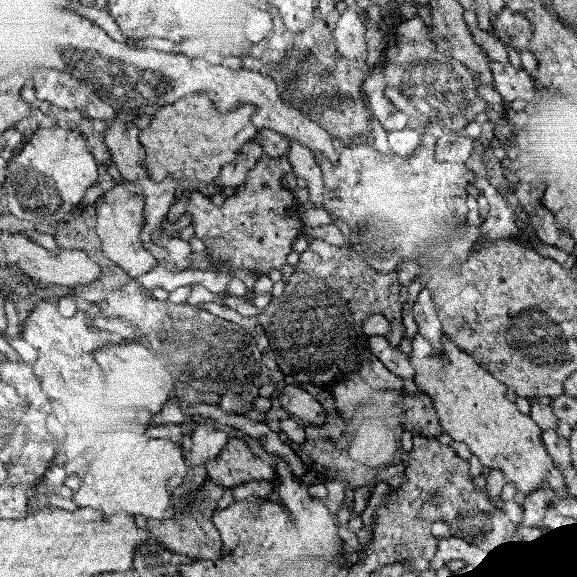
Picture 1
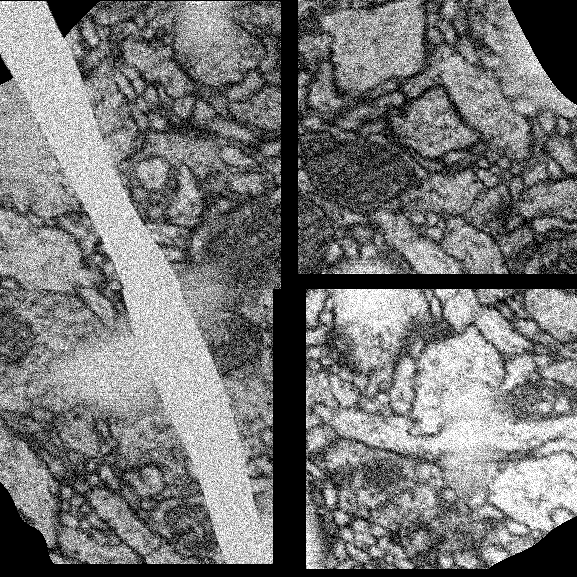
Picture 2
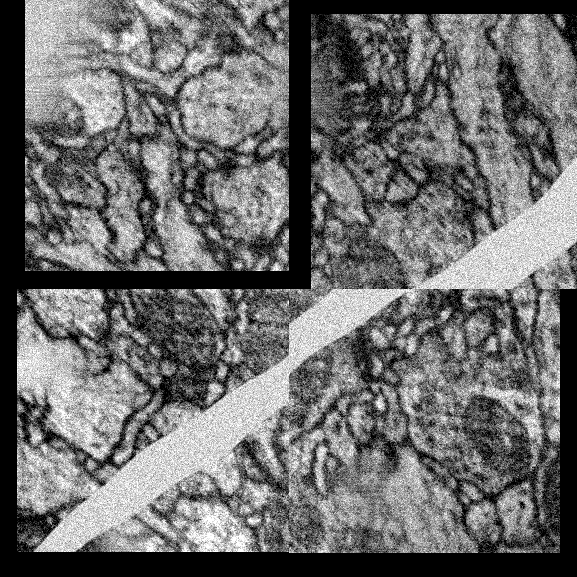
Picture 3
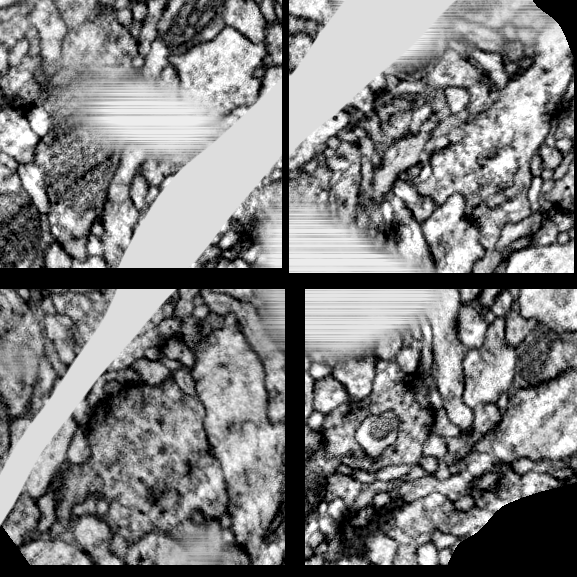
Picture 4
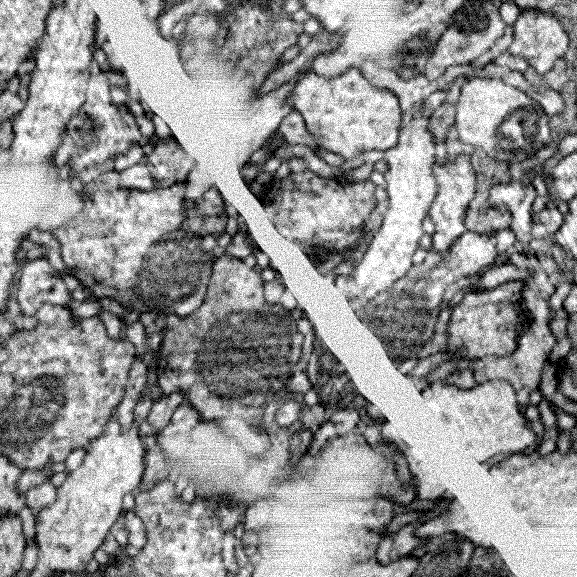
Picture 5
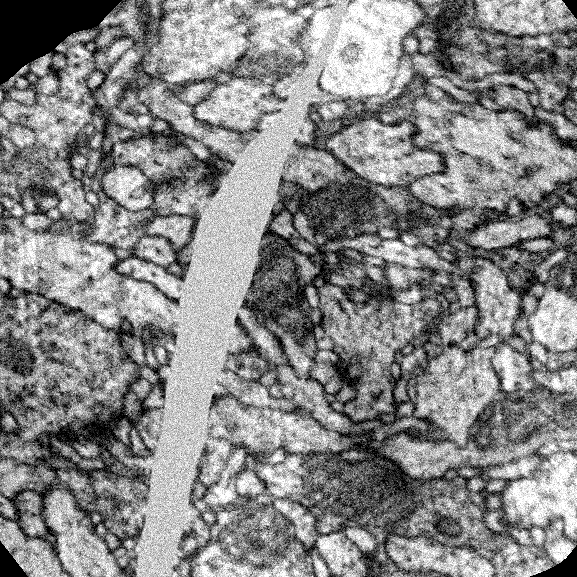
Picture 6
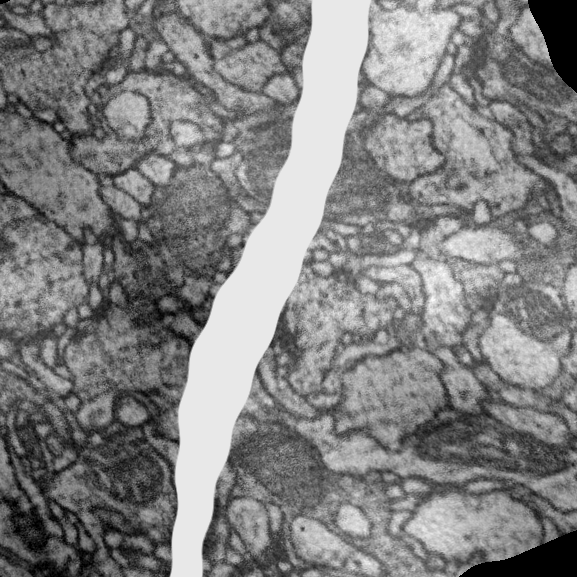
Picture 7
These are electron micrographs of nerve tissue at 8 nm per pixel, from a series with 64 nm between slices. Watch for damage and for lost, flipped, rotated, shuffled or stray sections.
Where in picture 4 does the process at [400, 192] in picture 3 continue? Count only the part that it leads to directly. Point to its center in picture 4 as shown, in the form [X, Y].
[56, 262]

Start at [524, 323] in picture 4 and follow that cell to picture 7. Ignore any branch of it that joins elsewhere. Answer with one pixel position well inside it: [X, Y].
[293, 55]

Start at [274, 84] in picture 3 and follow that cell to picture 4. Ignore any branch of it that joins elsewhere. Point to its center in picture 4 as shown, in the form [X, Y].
[217, 78]

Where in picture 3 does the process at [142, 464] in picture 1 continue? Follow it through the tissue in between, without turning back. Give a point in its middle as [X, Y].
[91, 412]

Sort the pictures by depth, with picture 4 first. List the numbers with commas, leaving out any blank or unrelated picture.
4, 6, 7, 1, 2, 5, 3

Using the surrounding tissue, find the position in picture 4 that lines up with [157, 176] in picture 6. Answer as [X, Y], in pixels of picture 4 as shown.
[399, 420]

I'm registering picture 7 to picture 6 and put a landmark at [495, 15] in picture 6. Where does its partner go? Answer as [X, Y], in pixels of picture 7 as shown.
[525, 38]

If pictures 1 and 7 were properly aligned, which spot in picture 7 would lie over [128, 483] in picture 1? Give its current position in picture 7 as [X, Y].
[404, 44]

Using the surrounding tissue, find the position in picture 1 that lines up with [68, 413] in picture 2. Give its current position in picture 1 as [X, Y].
[504, 242]

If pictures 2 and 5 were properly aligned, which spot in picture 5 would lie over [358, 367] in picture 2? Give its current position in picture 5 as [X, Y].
[275, 184]

